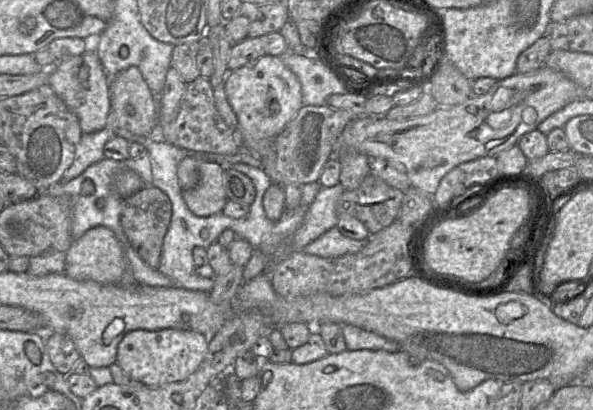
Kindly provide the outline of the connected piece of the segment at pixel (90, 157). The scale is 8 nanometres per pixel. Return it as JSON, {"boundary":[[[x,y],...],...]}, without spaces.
{"boundary":[[[112,125],[94,133],[83,133],[77,145],[73,163],[58,183],[67,183],[81,175],[89,166],[104,158],[104,146],[115,135]]]}

